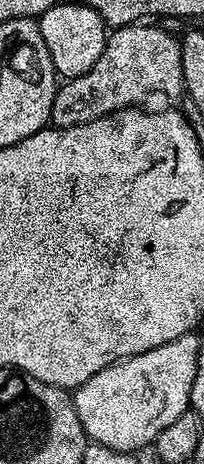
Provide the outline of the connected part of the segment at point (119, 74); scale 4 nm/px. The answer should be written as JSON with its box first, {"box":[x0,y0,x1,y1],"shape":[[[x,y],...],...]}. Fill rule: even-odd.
{"box":[50,22,185,127],"shape":[[[143,22],[133,23],[130,27],[115,28],[107,36],[105,41],[105,48],[102,49],[102,55],[98,61],[94,63],[94,67],[81,76],[74,76],[67,81],[61,82],[56,89],[56,96],[54,97],[54,105],[52,106],[52,117],[50,120],[51,126],[54,127],[73,127],[74,125],[82,125],[90,121],[98,121],[98,117],[106,117],[115,111],[121,111],[127,107],[138,107],[141,111],[170,111],[177,106],[176,103],[185,94],[184,78],[182,77],[182,49],[180,48],[180,39],[177,36],[172,36],[170,32],[163,31],[160,27],[148,27],[152,25],[145,25]]]}

